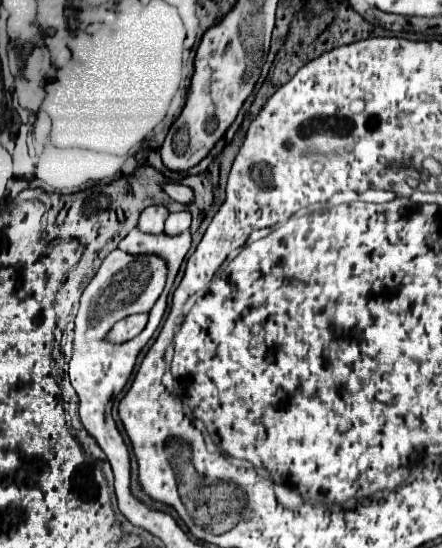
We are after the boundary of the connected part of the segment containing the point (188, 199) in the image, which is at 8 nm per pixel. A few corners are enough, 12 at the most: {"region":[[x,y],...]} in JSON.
{"region":[[164,183],[164,191],[178,203],[194,203],[194,189]]}

